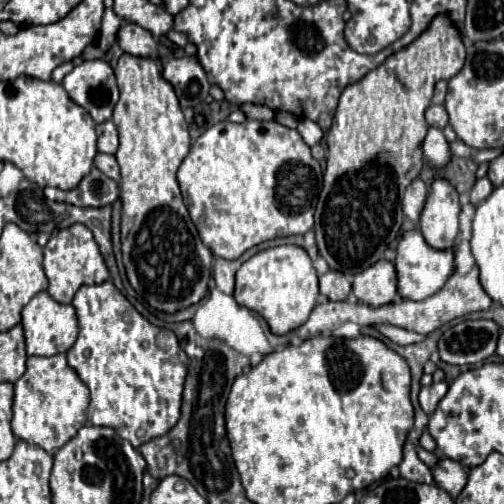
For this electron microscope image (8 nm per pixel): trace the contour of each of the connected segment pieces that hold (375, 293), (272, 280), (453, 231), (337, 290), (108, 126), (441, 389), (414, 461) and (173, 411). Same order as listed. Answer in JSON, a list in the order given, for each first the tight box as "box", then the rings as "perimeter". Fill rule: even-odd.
[{"box":[352,261,396,307],"perimeter":[[[378,261],[354,277],[352,293],[370,307],[382,307],[396,297],[396,269],[390,261]]]},{"box":[236,245,318,335],"perimeter":[[[280,245],[250,257],[236,273],[236,303],[262,315],[274,335],[286,335],[304,325],[318,299],[316,269],[302,247]]]},{"box":[420,179,460,251],"perimeter":[[[436,179],[420,215],[420,231],[426,243],[438,251],[452,249],[458,235],[458,215],[460,203],[456,189],[448,181]]]},{"box":[320,271,350,301],"perimeter":[[[328,271],[320,277],[320,293],[330,301],[346,301],[350,295],[350,281],[340,271]]]},{"box":[96,121,118,155],"perimeter":[[[106,121],[106,123],[100,123],[96,129],[98,129],[98,151],[114,155],[118,149],[116,125],[112,121]]]},{"box":[418,381,448,415],"perimeter":[[[438,381],[438,383],[432,383],[430,387],[422,387],[420,389],[420,397],[418,399],[420,399],[420,407],[424,409],[424,413],[430,415],[436,409],[436,405],[444,397],[446,389],[448,389],[446,381]]]},{"box":[398,443,434,483],"perimeter":[[[410,443],[404,445],[404,459],[402,459],[402,463],[398,467],[400,467],[400,475],[404,479],[408,479],[408,481],[414,481],[414,483],[434,483],[432,471],[418,459],[416,449]]]},{"box":[66,281,188,447],"perimeter":[[[104,281],[104,283],[100,283],[100,285],[82,285],[78,291],[76,291],[76,295],[74,295],[74,299],[72,299],[72,307],[76,309],[76,315],[78,315],[78,327],[80,327],[80,335],[78,335],[78,339],[76,339],[76,343],[72,345],[72,349],[66,353],[66,357],[68,357],[68,365],[78,373],[78,377],[82,379],[82,383],[90,389],[90,407],[88,407],[88,423],[92,423],[92,425],[100,425],[100,427],[112,427],[122,439],[128,439],[134,447],[140,447],[142,443],[148,443],[150,439],[154,439],[154,437],[160,437],[160,435],[164,435],[164,433],[168,433],[174,425],[176,425],[176,421],[178,421],[178,417],[180,417],[180,401],[182,401],[182,387],[184,387],[184,379],[187,376],[187,361],[188,357],[185,352],[180,349],[180,345],[178,345],[178,339],[176,339],[176,335],[172,333],[172,331],[168,331],[168,329],[158,329],[158,327],[154,327],[154,325],[150,325],[132,305],[130,305],[130,301],[112,285],[112,281]],[[138,431],[144,431],[144,435],[142,437],[138,437]]]}]

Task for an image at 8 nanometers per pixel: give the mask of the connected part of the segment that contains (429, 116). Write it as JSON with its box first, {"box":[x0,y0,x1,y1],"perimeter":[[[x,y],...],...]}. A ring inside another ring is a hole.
{"box":[426,105,448,129],"perimeter":[[[430,105],[426,109],[426,123],[430,127],[438,127],[438,129],[444,129],[448,125],[448,113],[442,105]]]}

